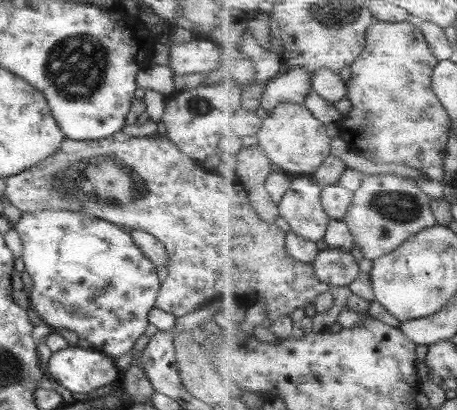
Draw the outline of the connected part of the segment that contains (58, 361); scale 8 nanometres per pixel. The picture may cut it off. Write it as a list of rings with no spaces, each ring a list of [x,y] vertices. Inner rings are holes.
[[[66,346],[52,353],[46,363],[48,375],[70,393],[89,393],[110,384],[118,369],[114,360],[91,348]]]

